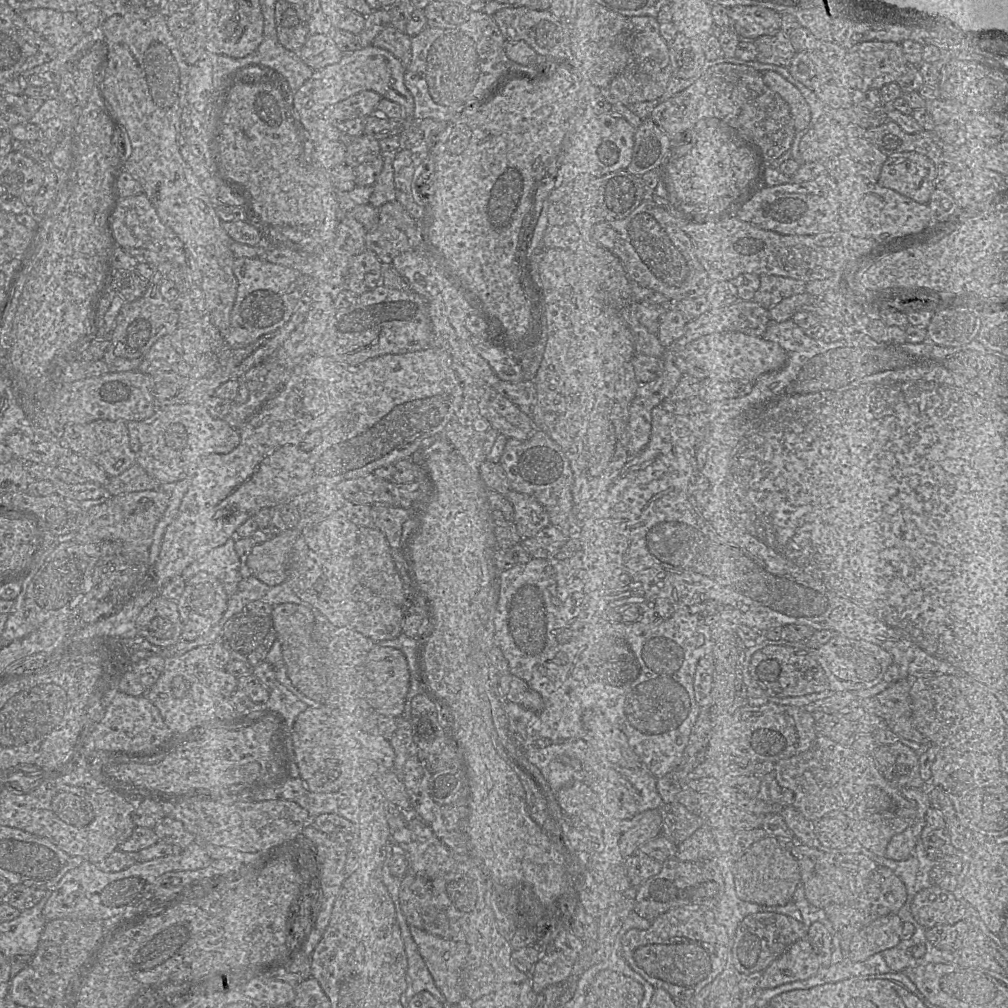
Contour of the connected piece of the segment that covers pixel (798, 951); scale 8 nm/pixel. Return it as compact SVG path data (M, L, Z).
M800 939L763 971L759 989L771 989L806 980L815 975L821 967L809 940Z

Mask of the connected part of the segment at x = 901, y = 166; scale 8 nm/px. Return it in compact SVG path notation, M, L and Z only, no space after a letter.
M915 151L890 154L879 183L920 204L928 204L935 189L937 166L927 156Z

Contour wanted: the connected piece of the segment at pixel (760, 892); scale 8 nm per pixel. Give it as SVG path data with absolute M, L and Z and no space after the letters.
M771 836L753 843L735 861L734 877L737 896L743 901L761 906L784 906L791 902L801 881L798 862L790 853L788 844Z

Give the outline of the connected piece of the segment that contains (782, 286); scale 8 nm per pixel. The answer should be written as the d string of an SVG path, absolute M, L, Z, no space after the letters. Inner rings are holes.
M760 275L760 287L754 301L770 310L783 299L806 292L806 283L802 280L778 276Z

